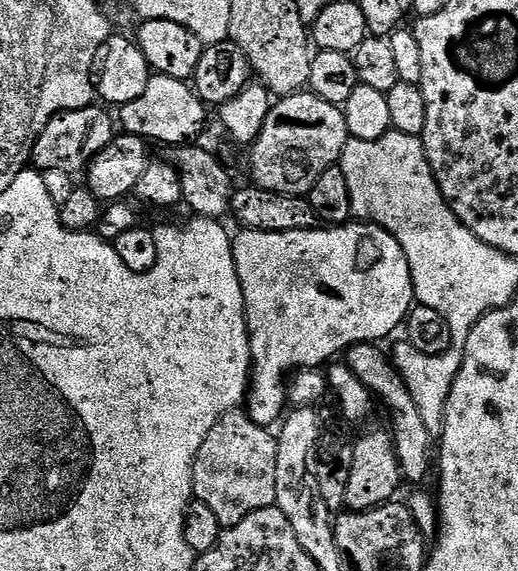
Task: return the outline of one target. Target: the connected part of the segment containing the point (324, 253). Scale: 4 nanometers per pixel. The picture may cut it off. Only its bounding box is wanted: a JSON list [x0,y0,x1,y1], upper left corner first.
[232,220,416,427]

